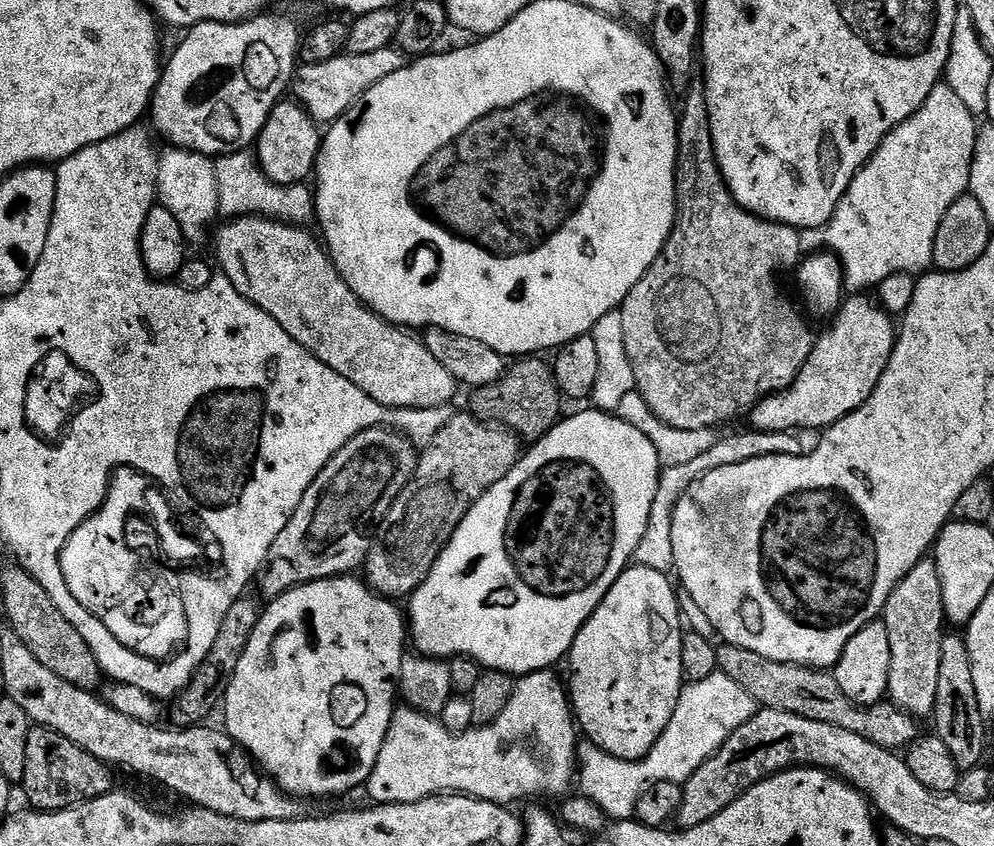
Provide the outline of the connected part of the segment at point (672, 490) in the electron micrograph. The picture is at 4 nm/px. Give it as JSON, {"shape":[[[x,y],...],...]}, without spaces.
{"shape":[[[795,428],[793,432],[736,432],[733,436],[721,435],[703,452],[699,458],[690,462],[681,462],[678,466],[661,467],[658,494],[654,494],[654,506],[650,510],[650,522],[646,526],[646,534],[642,534],[642,542],[638,542],[635,563],[642,568],[650,568],[659,572],[671,573],[675,569],[674,562],[674,510],[694,482],[698,482],[710,470],[718,470],[722,466],[734,466],[738,462],[750,462],[763,456],[809,456],[818,450],[821,433],[814,428]]]}

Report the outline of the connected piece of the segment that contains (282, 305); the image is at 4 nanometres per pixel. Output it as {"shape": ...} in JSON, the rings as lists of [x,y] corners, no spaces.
{"shape":[[[238,216],[225,219],[223,222],[225,224],[220,229],[217,227],[214,232],[216,256],[220,259],[221,266],[224,267],[221,268],[223,275],[227,276],[230,283],[236,287],[238,294],[242,294],[254,306],[258,306],[266,314],[270,314],[270,318],[274,318],[274,322],[278,322],[278,326],[282,326],[286,330],[286,334],[290,334],[290,338],[297,340],[307,352],[313,352],[322,363],[330,366],[330,370],[342,374],[342,378],[354,382],[354,386],[358,386],[363,392],[370,394],[370,398],[374,398],[374,402],[378,402],[383,408],[437,408],[443,404],[451,405],[453,403],[452,399],[456,396],[458,381],[452,376],[450,370],[446,370],[446,366],[442,366],[442,362],[438,358],[434,358],[434,354],[430,354],[423,339],[416,337],[415,340],[412,337],[415,335],[411,331],[401,328],[398,324],[392,324],[389,320],[384,320],[379,313],[373,312],[360,300],[358,294],[351,289],[351,286],[344,280],[343,274],[336,268],[336,263],[329,255],[328,248],[321,243],[315,231],[313,231],[314,233],[307,232],[309,230],[307,227],[270,216]]]}

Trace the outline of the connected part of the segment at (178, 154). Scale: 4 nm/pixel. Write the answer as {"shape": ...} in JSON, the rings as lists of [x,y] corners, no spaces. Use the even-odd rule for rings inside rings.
{"shape":[[[165,147],[160,154],[156,194],[159,203],[178,218],[178,224],[182,226],[184,238],[189,245],[196,246],[207,236],[209,239],[210,229],[213,227],[212,219],[220,212],[218,174],[213,157],[204,156],[201,152],[192,152],[188,148]]]}

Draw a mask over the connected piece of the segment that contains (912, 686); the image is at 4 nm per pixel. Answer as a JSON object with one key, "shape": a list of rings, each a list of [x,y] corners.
{"shape":[[[935,559],[917,562],[902,582],[890,594],[882,613],[890,634],[890,682],[888,696],[891,703],[917,718],[931,717],[938,694],[938,669],[942,663],[942,638],[946,634],[946,617],[942,602],[942,584],[938,578]]]}

